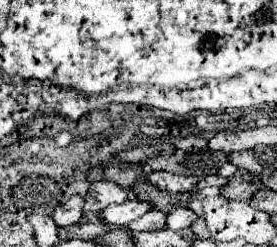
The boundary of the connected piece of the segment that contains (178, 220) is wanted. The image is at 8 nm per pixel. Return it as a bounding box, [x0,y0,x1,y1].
[166,207,196,229]

